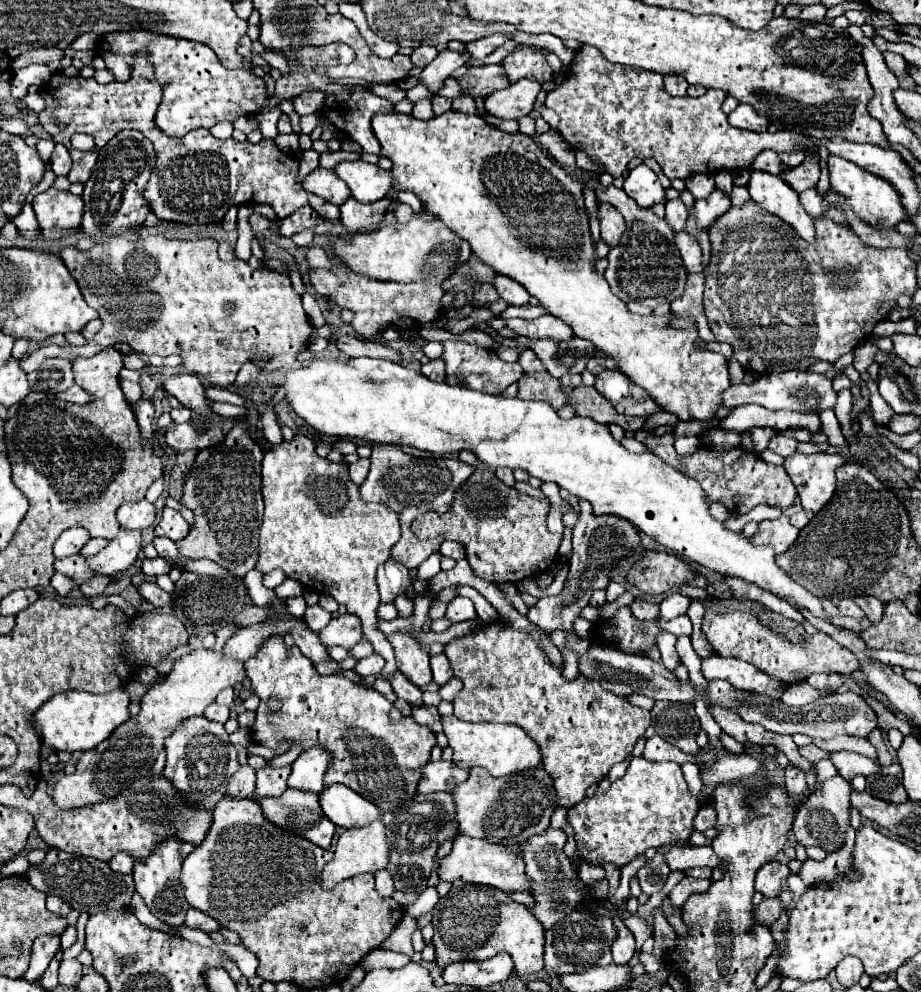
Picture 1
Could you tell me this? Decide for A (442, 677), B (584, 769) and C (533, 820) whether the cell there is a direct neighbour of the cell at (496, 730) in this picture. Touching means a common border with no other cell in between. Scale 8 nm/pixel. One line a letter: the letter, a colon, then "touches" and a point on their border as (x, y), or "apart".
A: apart
B: touches (506, 722)
C: touches (502, 776)

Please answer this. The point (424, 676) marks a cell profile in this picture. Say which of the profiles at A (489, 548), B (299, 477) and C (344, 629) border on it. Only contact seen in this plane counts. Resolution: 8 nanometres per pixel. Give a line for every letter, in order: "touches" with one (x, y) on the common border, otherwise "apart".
A: apart
B: touches (393, 653)
C: apart

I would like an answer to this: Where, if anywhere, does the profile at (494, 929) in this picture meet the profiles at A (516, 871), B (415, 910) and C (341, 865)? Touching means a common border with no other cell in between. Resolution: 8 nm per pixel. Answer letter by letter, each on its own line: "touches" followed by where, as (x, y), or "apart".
A: touches (490, 886)
B: touches (435, 905)
C: apart

